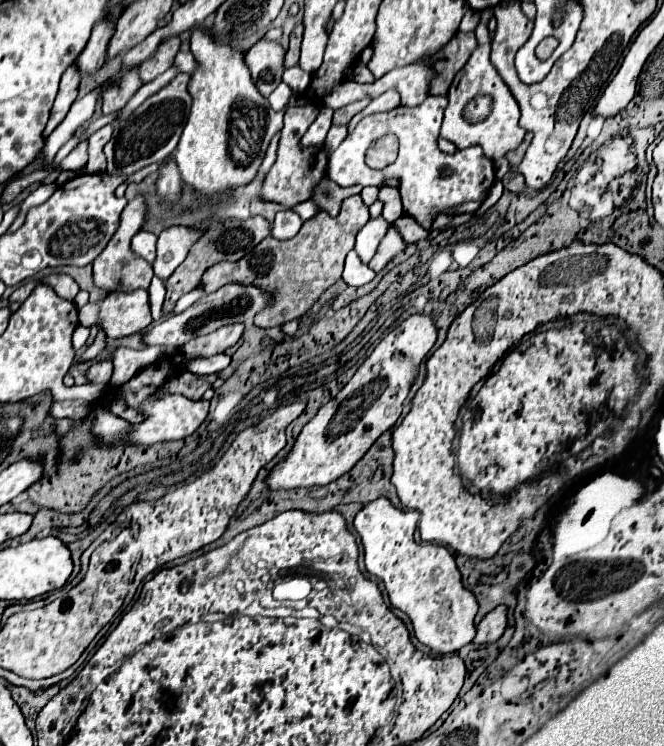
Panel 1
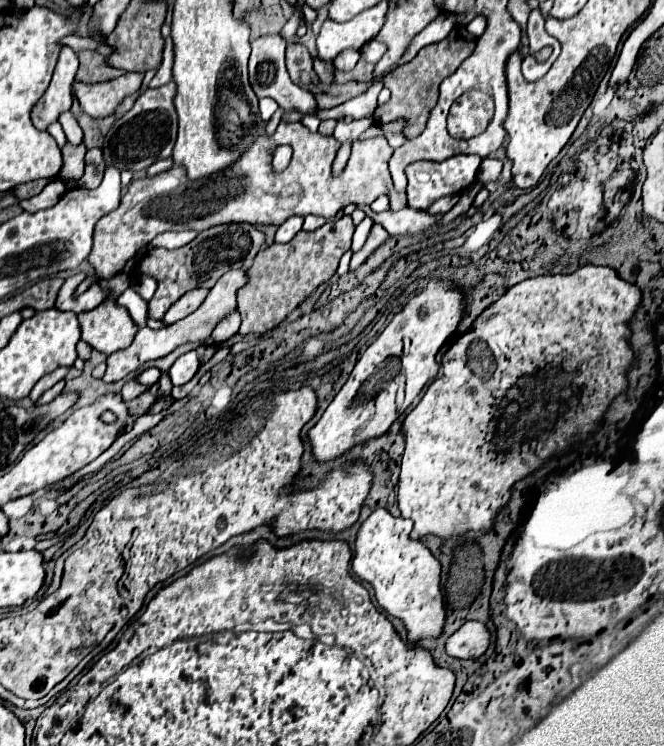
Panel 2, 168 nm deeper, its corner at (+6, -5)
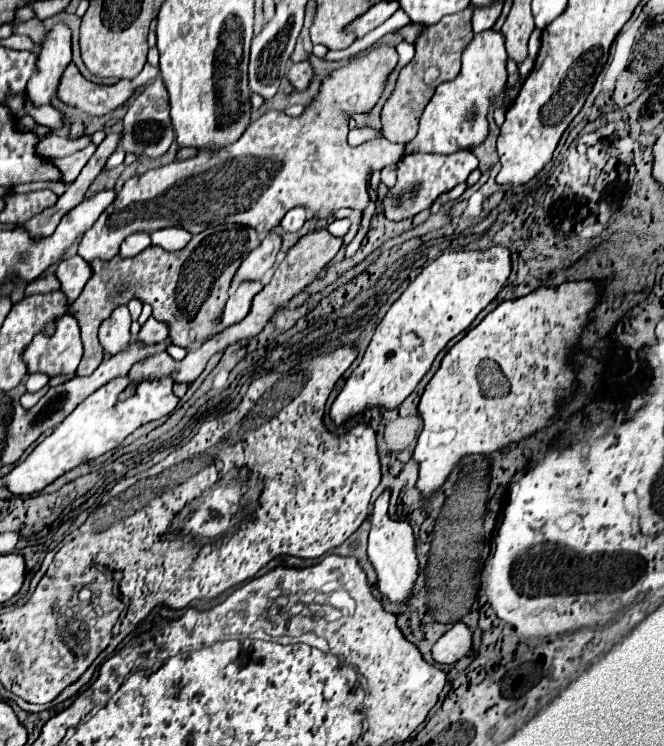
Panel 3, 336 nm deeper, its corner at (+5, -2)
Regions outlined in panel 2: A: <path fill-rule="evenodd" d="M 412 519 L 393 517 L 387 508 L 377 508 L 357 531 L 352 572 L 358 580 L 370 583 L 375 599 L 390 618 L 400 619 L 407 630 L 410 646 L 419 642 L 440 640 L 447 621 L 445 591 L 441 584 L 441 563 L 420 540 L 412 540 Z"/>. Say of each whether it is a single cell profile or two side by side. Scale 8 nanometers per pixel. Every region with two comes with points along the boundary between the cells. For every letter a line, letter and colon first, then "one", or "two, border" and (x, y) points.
A: one

